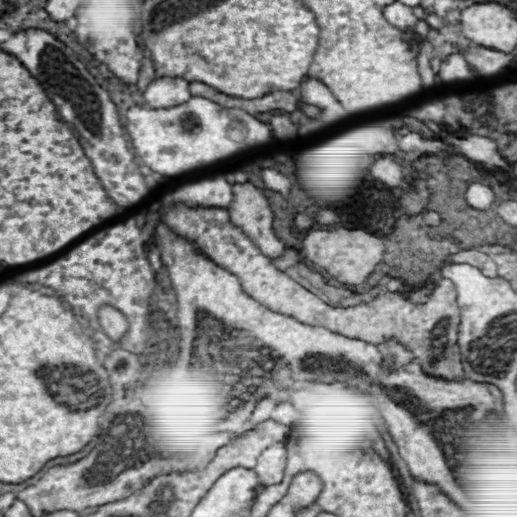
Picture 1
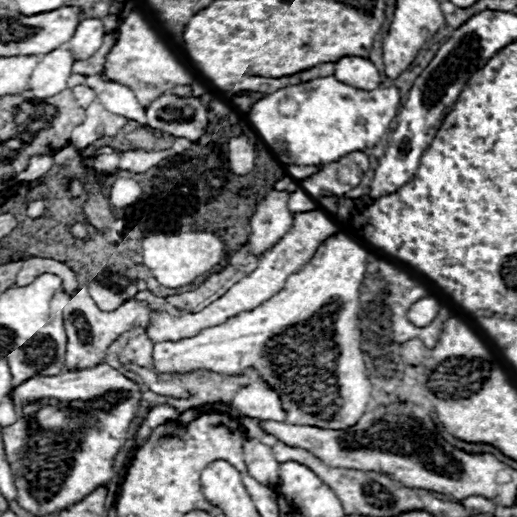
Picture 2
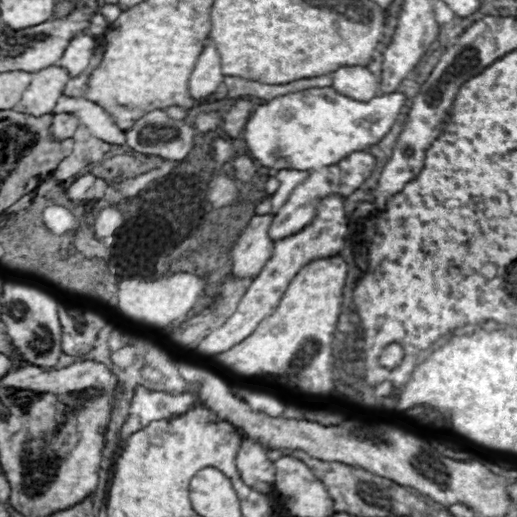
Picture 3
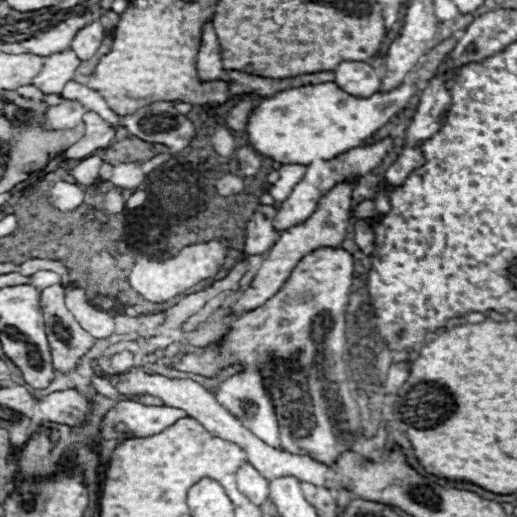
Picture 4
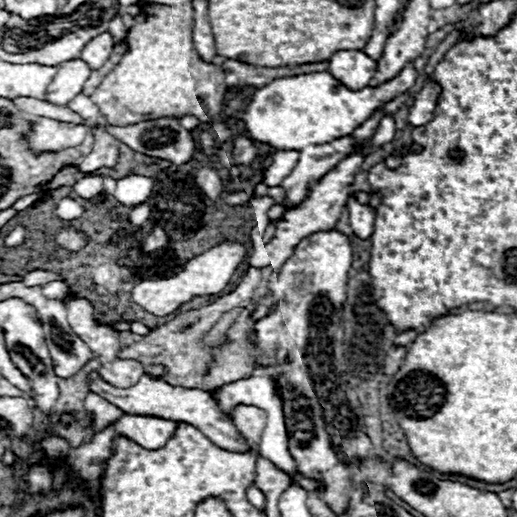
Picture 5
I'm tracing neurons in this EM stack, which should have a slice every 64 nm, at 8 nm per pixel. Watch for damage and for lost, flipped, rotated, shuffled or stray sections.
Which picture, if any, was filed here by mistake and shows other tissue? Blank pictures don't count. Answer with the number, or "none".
none

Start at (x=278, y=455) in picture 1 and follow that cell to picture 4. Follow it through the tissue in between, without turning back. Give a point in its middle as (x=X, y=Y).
(x=250, y=482)

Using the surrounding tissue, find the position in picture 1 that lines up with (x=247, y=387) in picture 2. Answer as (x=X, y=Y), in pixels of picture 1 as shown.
(x=280, y=391)

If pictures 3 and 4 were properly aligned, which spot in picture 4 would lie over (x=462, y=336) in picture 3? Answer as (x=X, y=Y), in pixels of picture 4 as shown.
(x=468, y=319)

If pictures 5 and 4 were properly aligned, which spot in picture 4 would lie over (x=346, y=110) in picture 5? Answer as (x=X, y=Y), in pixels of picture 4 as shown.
(x=351, y=123)

